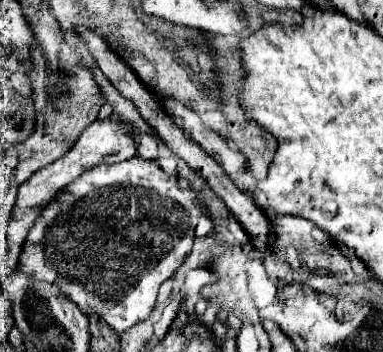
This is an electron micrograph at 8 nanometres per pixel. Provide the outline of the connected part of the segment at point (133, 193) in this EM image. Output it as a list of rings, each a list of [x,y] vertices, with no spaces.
[[[135,155],[119,165],[97,165],[65,187],[37,217],[19,257],[21,269],[37,275],[37,279],[57,283],[69,299],[77,301],[85,315],[95,313],[121,335],[125,329],[149,317],[159,285],[167,281],[189,255],[197,219],[207,215],[205,207],[195,203],[195,197],[193,191],[181,191],[177,177],[169,177],[151,159]]]

